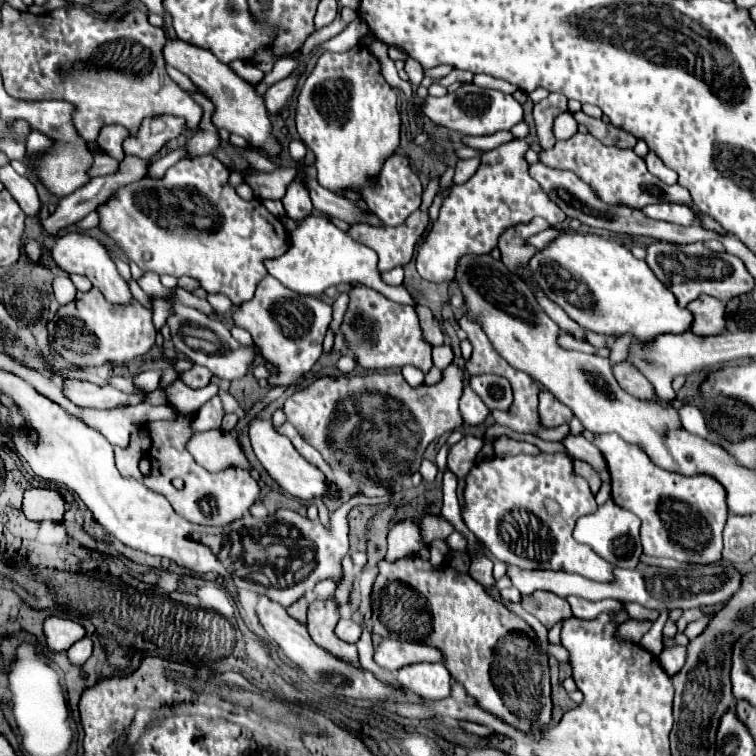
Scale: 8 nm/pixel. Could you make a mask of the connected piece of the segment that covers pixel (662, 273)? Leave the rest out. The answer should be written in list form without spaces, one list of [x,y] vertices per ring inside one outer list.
[[[649,243],[647,247],[647,265],[655,273],[655,277],[677,297],[681,307],[687,307],[695,297],[707,293],[723,303],[729,303],[733,297],[745,295],[753,289],[753,277],[747,273],[745,265],[729,253],[715,253],[705,243],[691,245],[675,245],[675,243]]]

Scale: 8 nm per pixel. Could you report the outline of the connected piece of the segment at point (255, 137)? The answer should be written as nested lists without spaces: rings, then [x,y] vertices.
[[[181,39],[167,41],[167,45],[163,49],[163,55],[165,55],[165,61],[169,65],[173,65],[181,73],[185,73],[193,81],[193,85],[199,89],[199,93],[203,97],[207,97],[215,105],[215,111],[213,111],[213,117],[211,117],[211,121],[213,121],[215,127],[225,127],[227,131],[245,137],[251,147],[263,151],[267,157],[281,155],[283,147],[277,141],[277,137],[273,135],[273,127],[271,127],[265,103],[251,89],[251,83],[239,79],[213,53],[207,53],[205,49],[199,49],[199,47],[195,47],[191,43],[185,43]]]

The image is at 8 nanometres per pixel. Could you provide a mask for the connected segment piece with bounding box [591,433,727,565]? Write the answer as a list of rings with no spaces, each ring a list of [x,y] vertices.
[[[617,433],[595,435],[591,443],[607,461],[613,501],[641,519],[641,545],[645,555],[699,565],[721,561],[721,533],[727,521],[727,503],[725,489],[713,477],[685,477],[659,469],[637,445],[625,443]]]

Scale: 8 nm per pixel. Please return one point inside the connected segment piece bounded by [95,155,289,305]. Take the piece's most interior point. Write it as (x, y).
(190, 222)

